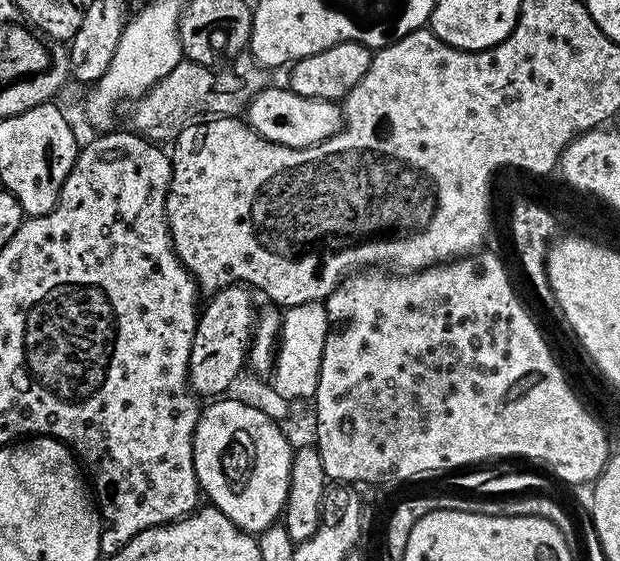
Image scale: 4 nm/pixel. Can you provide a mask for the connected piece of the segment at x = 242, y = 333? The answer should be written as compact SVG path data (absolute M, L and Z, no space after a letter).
M239 283L224 287L201 306L198 326L192 339L192 355L188 355L190 388L202 399L214 399L238 377L247 364L252 330L256 324L255 294Z

